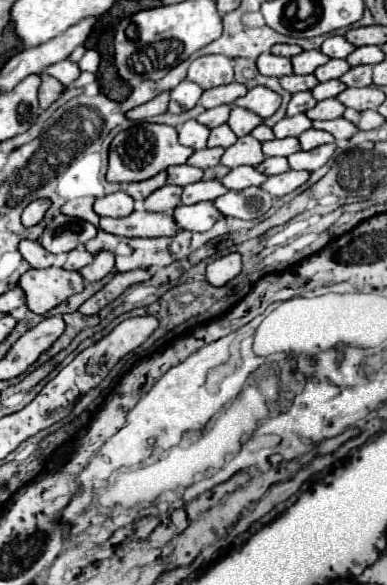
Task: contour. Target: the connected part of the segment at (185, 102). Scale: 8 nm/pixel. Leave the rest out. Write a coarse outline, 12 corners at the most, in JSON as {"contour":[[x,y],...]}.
{"contour":[[182,80],[170,98],[168,112],[182,114],[196,106],[202,88]]}

